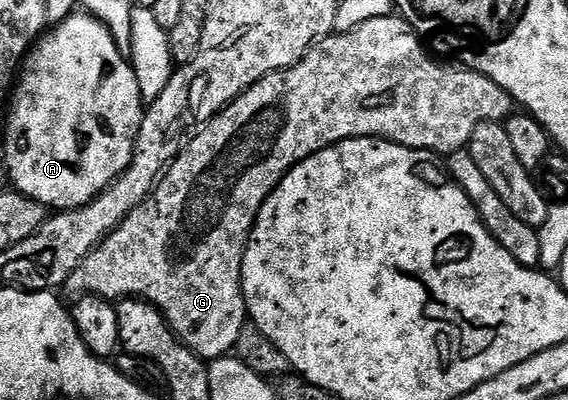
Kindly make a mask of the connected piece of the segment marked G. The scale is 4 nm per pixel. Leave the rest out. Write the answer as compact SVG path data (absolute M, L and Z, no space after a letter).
M392 16L390 18L378 18L377 20L365 20L365 24L361 24L357 28L353 28L348 34L337 34L332 33L330 36L316 41L315 45L311 47L310 50L307 51L307 54L304 58L301 59L300 62L297 64L293 64L287 70L278 70L277 72L273 72L272 74L266 74L261 80L257 80L250 86L249 89L244 90L242 94L239 95L238 98L235 98L230 104L226 106L220 114L216 114L214 118L211 119L210 122L206 123L194 135L196 136L195 139L192 137L190 141L186 143L180 149L179 154L175 158L175 161L171 163L170 166L167 167L164 175L159 180L158 186L155 187L154 192L150 194L147 198L147 201L141 203L137 209L132 212L128 218L125 219L122 224L119 225L118 228L107 238L103 240L103 243L96 248L91 255L89 255L82 264L79 265L78 268L69 276L69 280L67 281L67 285L65 287L66 293L71 293L71 296L79 296L82 294L96 294L99 298L106 298L108 300L121 300L125 297L128 298L141 298L144 302L151 303L152 306L155 306L163 313L163 317L167 319L168 326L171 327L171 330L175 334L176 338L179 339L183 345L188 346L194 354L198 354L200 358L204 360L214 360L216 358L221 358L227 355L230 355L232 351L235 349L235 345L237 344L237 336L241 336L241 332L243 331L243 327L248 325L249 319L247 317L247 305L245 304L245 300L243 299L243 286L240 284L241 280L241 268L243 267L243 249L247 246L247 237L251 234L251 229L253 228L253 224L255 223L255 218L259 214L259 210L263 206L263 202L268 196L270 196L274 190L279 186L279 182L283 177L285 177L291 169L293 169L298 162L303 162L310 156L311 154L316 154L317 152L321 152L325 148L329 148L333 144L337 144L338 142L343 142L346 138L384 138L385 140L389 140L390 142L396 142L397 144L401 144L402 146L408 146L409 148L413 148L414 150L432 150L437 156L446 156L451 154L454 150L462 150L464 147L470 143L471 137L473 136L473 132L477 127L479 127L482 122L498 122L502 123L504 120L510 118L513 114L513 100L503 89L495 83L493 80L489 80L485 77L484 74L478 74L476 70L468 70L466 68L460 68L458 65L451 64L443 64L445 66L439 67L434 57L425 49L424 43L421 41L419 35L415 33L415 29L408 24L408 22L403 19L401 16Z

